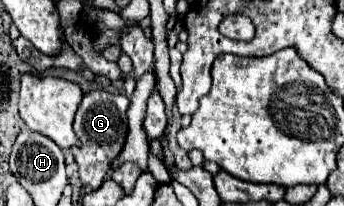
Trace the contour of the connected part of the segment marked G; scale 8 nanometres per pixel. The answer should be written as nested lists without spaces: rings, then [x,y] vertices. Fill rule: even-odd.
[[[101,89],[89,91],[83,97],[83,101],[79,103],[73,129],[75,129],[75,135],[81,145],[71,149],[71,153],[79,165],[81,181],[91,189],[101,187],[109,169],[113,167],[113,161],[119,157],[119,153],[123,149],[125,135],[127,135],[127,107],[129,107],[129,99],[125,95],[107,93]]]

